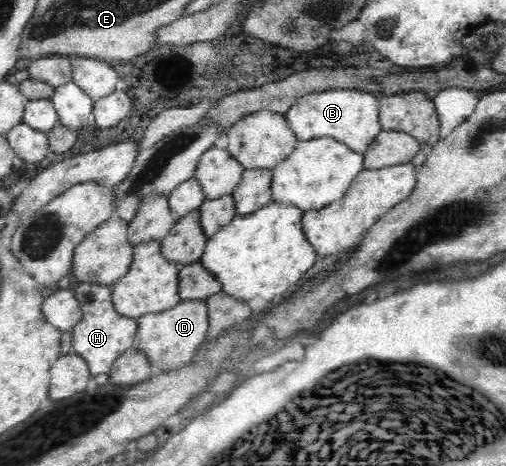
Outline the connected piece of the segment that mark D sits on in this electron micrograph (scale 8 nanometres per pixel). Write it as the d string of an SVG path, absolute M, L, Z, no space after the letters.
M205 299L180 301L175 307L162 312L147 313L136 318L138 332L135 348L143 350L156 370L175 369L186 363L198 345L206 339L208 330L208 307Z

